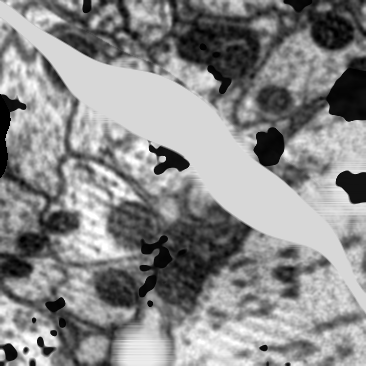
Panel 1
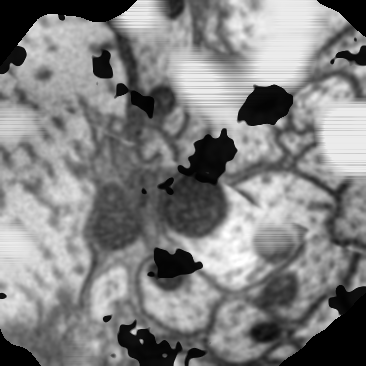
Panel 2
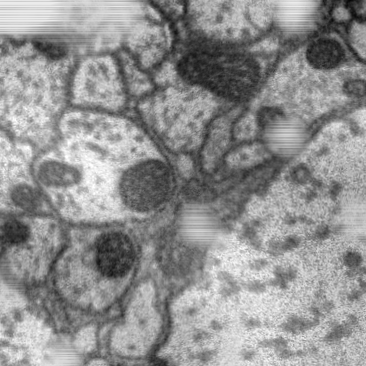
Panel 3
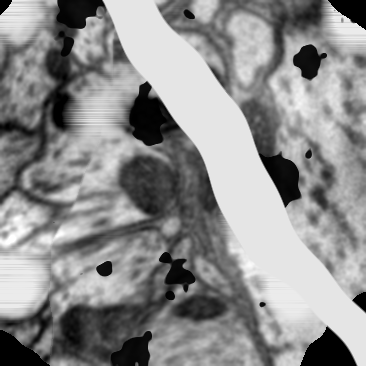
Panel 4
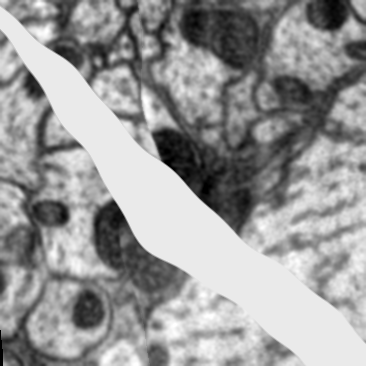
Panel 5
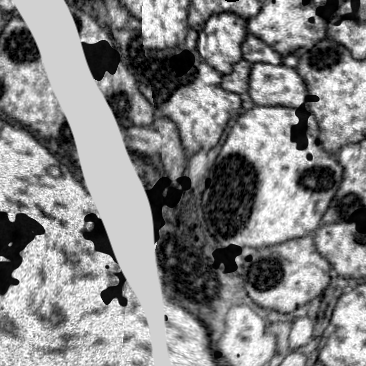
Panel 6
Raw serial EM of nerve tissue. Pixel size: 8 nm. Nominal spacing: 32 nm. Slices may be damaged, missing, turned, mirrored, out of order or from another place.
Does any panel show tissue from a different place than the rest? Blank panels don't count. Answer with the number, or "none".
none

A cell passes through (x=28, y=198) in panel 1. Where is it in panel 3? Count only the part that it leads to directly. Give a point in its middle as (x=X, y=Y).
(x=4, y=166)

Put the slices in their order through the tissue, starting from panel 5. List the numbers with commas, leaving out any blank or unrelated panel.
5, 2, 6, 3, 4, 1

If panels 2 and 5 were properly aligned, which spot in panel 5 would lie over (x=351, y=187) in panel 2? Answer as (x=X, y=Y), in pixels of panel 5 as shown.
(x=34, y=132)

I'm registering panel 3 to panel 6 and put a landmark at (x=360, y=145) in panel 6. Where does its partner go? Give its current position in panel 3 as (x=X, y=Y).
(x=12, y=140)

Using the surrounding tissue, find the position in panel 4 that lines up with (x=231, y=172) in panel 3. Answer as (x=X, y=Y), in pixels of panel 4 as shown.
(x=204, y=252)

